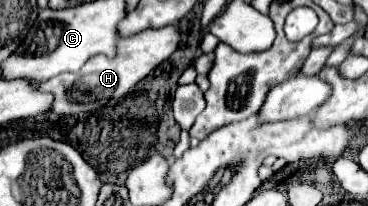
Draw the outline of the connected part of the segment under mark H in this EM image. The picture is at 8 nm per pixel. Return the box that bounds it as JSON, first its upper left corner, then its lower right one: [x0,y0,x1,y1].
[39,26,181,114]

